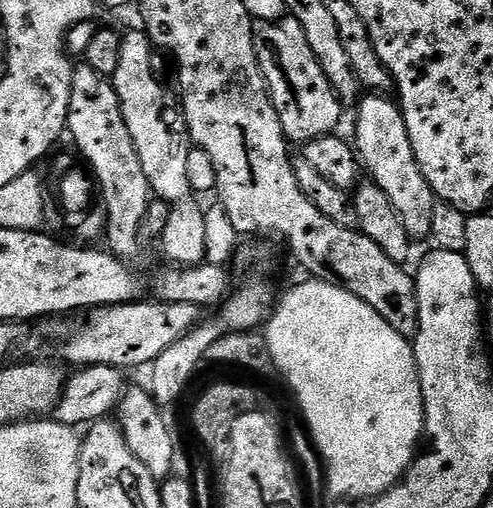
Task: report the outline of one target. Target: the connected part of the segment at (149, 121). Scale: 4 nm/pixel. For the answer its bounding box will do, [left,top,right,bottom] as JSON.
[112,28,206,266]

